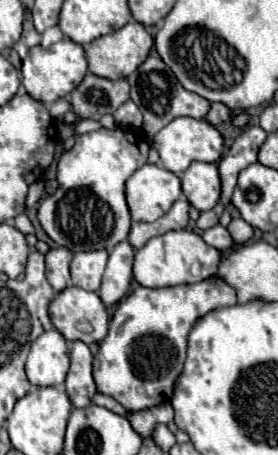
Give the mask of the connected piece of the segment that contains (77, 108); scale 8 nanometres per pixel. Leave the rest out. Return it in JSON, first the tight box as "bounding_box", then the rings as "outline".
{"bounding_box":[71,73,129,121],"outline":[[[87,73],[79,89],[71,93],[71,111],[77,119],[99,121],[105,113],[115,113],[129,99],[129,85],[125,79],[109,81]]]}

